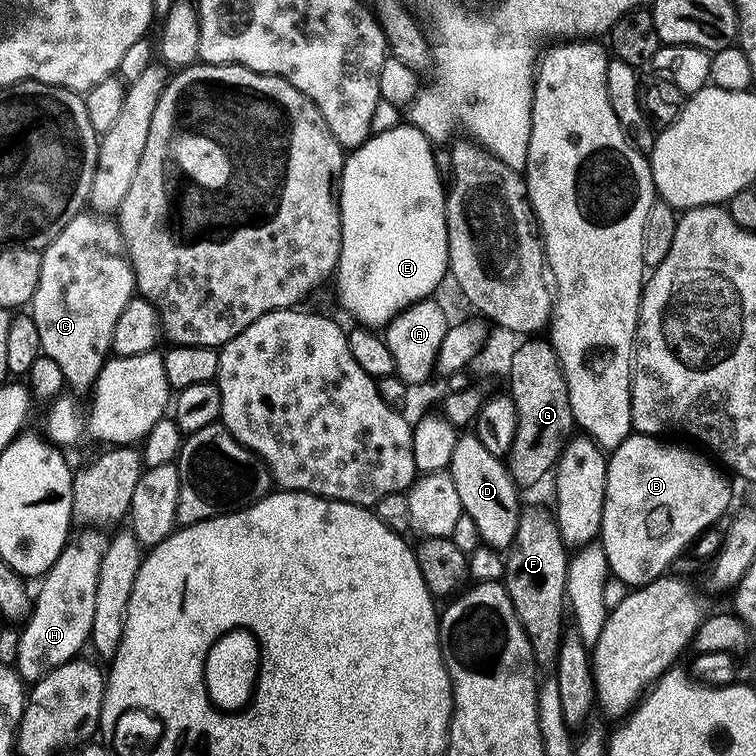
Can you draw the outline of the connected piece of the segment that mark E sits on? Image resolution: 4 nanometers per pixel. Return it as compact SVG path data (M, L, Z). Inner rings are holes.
M403 122L397 128L388 128L385 132L377 131L369 136L367 142L362 146L351 149L344 157L344 169L340 175L338 185L338 195L340 197L340 217L342 218L342 250L340 251L340 261L336 264L334 281L340 287L340 300L344 303L344 308L352 316L357 316L361 325L372 330L383 329L396 317L404 308L408 308L414 302L427 300L433 295L432 292L440 283L444 276L449 275L448 271L448 227L446 226L446 184L435 168L434 154L432 153L434 144L424 135L421 128L412 127L411 123Z

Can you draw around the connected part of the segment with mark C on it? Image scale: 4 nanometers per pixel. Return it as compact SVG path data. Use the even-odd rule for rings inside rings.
M95 210L80 212L68 223L66 230L62 230L62 234L54 238L54 242L42 249L40 257L42 274L38 274L38 290L34 290L30 305L34 326L38 326L38 338L42 338L40 351L58 362L65 385L69 389L73 388L73 393L87 393L95 384L102 366L110 359L112 335L118 326L118 318L134 299L136 292L136 276L124 251L119 223Z

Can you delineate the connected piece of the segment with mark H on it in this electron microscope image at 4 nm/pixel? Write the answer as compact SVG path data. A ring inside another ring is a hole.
M80 530L80 533L73 535L71 539L69 539L68 543L64 545L64 549L62 550L62 554L58 554L58 558L54 562L54 566L50 566L50 570L45 572L42 579L39 581L40 584L40 593L35 593L34 596L34 605L32 607L31 613L23 625L22 631L20 632L20 641L18 642L18 654L16 655L16 663L14 665L14 669L21 677L21 679L25 682L35 682L40 680L46 674L50 674L50 670L54 670L58 666L62 666L66 662L70 662L71 660L77 659L81 655L80 652L86 645L89 643L92 627L94 626L94 594L98 594L98 572L100 567L102 566L102 556L104 554L104 550L106 547L106 536L103 536L103 531L100 530Z

